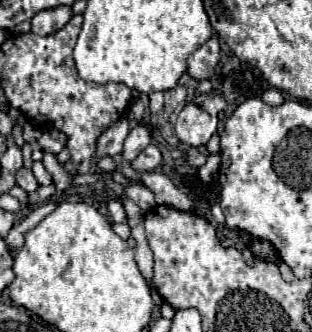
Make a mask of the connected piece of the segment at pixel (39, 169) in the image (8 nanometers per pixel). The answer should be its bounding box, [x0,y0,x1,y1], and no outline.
[32,161,53,186]

